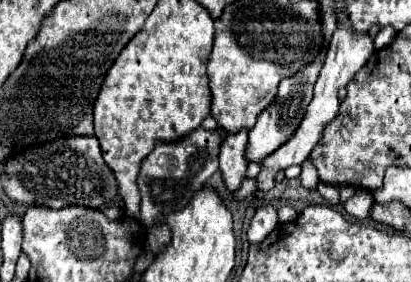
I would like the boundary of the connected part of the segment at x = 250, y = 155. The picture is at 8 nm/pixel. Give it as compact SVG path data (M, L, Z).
M321 50L319 54L319 62L307 66L305 70L301 70L299 74L291 76L291 78L285 78L281 84L279 84L279 92L277 92L277 98L273 102L273 112L265 110L263 114L259 114L257 118L257 124L255 128L249 130L249 140L247 140L247 160L249 162L259 162L263 158L267 158L269 154L273 154L281 144L287 142L287 138L291 138L297 130L297 126L301 124L303 116L305 116L305 110L313 98L313 84L315 84L315 78L319 76L319 66L323 66L323 58L325 58L325 50Z

